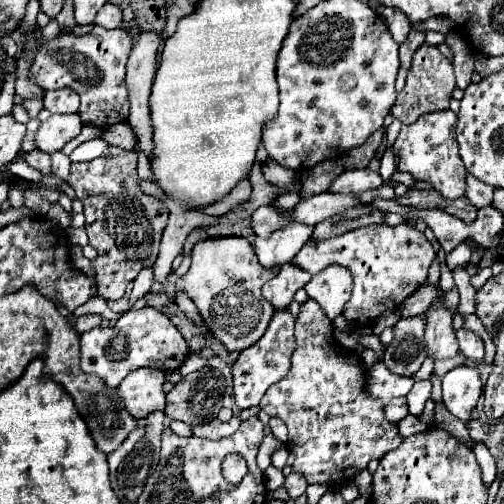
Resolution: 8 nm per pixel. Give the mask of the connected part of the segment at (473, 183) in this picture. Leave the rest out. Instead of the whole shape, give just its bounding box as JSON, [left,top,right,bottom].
[465,173,493,207]

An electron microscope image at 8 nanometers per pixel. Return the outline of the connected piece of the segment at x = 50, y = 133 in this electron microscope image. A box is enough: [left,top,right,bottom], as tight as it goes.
[35,113,81,153]

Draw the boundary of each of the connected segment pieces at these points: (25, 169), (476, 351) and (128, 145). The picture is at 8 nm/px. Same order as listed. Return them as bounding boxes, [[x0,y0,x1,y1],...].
[[9,161,45,185],[457,329,483,361],[103,123,135,149]]

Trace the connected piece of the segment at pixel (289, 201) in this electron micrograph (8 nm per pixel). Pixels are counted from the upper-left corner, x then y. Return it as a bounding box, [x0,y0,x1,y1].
[271,189,299,209]

